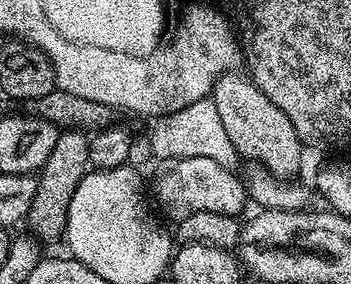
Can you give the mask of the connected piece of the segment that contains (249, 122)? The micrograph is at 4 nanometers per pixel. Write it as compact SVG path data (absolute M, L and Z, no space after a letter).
M235 70L228 71L215 84L209 99L218 109L218 116L225 126L229 139L244 161L255 160L258 167L269 170L271 175L280 178L298 177L299 167L303 164L305 145L300 140L293 122L285 118L285 113L273 106L259 87L246 75L238 76Z

